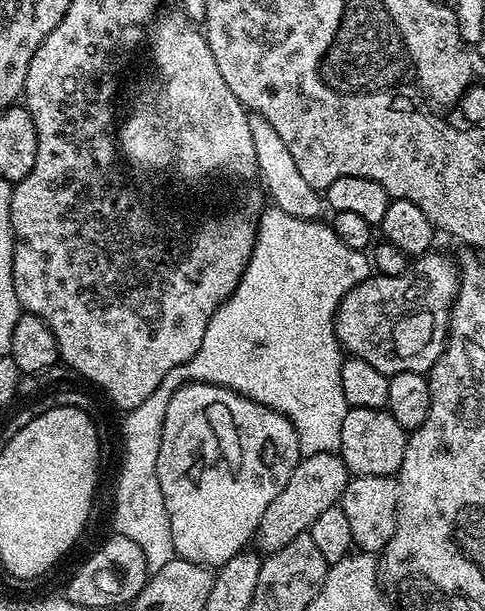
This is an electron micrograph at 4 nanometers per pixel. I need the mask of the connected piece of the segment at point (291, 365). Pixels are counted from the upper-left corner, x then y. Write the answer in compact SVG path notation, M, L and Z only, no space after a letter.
M267 206L257 216L253 254L231 297L209 318L205 338L201 338L201 350L197 350L189 362L169 370L169 374L161 378L161 386L157 386L139 408L132 408L124 415L127 417L123 420L123 465L119 468L119 485L115 488L114 531L141 546L148 569L160 568L176 559L173 530L169 530L169 518L161 498L161 482L157 482L157 450L161 450L165 406L169 406L169 398L173 398L181 385L216 384L277 410L282 416L287 416L297 430L299 450L303 456L318 452L338 453L341 422L345 422L348 406L345 390L341 390L341 366L345 353L335 336L335 315L345 294L372 275L373 264L367 252L345 246L330 223L319 223L318 219L302 220L280 208Z

